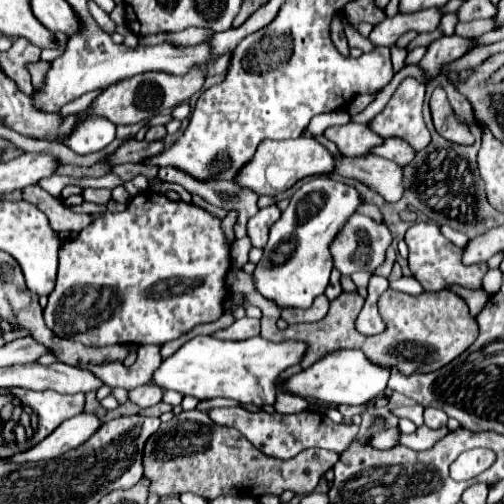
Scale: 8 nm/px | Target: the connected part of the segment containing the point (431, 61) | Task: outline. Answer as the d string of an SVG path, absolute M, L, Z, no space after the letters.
M451 35L451 37L441 37L437 41L433 41L427 47L427 55L421 59L419 67L427 71L429 77L439 75L439 67L445 63L451 63L455 59L459 59L461 55L465 55L471 49L471 41Z

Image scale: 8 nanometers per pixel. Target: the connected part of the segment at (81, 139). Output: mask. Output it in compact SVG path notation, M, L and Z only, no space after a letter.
M97 117L77 125L73 133L65 139L65 145L79 155L89 155L103 151L113 141L115 141L115 125L103 117Z

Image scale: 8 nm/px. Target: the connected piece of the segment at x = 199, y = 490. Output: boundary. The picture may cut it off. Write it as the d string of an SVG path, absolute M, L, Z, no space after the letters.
M181 411L179 415L175 415L169 423L163 423L159 427L159 431L155 435L149 437L149 441L145 443L145 451L143 451L143 477L149 479L149 495L159 495L159 497L169 497L169 495L181 495L185 491L191 491L195 495L201 495L203 499L211 501L219 495L253 495L253 497L261 497L265 493L273 493L273 495L281 495L283 491L293 491L293 493L311 493L321 475L331 469L337 463L339 455L333 451L321 451L317 447L311 447L309 451L301 451L301 455L293 457L293 459L273 459L267 457L265 453L261 453L257 447L253 447L239 431L229 429L229 427L221 427L215 425L207 413L201 411Z

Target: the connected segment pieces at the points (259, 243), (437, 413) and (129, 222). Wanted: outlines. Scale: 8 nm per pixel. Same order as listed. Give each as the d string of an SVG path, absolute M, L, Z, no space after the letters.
M269 205L265 209L259 209L259 213L249 219L247 235L251 237L253 247L263 247L267 243L269 229L279 219L279 215L281 215L281 209L277 205Z
M427 407L425 409L425 425L429 427L429 429L439 429L439 427L445 427L447 425L447 415L445 415L445 411L441 411L441 409L435 409L435 407Z
M145 191L139 193L135 197L131 197L129 205L125 211L121 213L105 213L99 215L91 225L87 225L83 231L79 231L79 235L75 239L69 239L61 245L59 249L59 273L57 273L57 285L49 295L49 303L43 309L45 315L45 323L47 327L63 339L73 339L79 341L83 345L93 345L93 347L107 347L107 345L117 345L117 343L135 343L135 345L143 345L143 343L155 343L155 345L163 345L167 341L179 339L181 335L189 333L193 327L203 325L203 323L213 323L223 315L223 303L229 297L227 291L227 283L225 277L231 269L231 257L229 257L229 241L221 229L221 217L193 205L193 203L185 203L185 201L171 201L167 199L163 193L155 193L155 191Z

